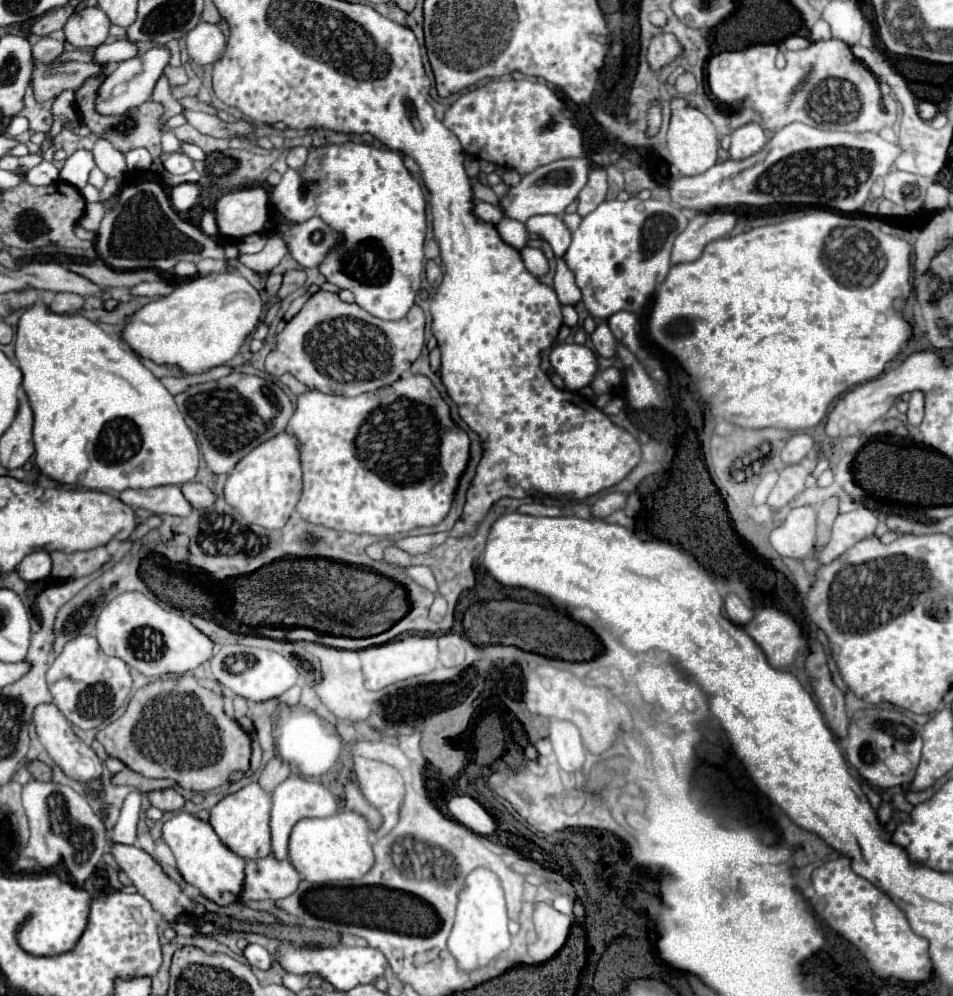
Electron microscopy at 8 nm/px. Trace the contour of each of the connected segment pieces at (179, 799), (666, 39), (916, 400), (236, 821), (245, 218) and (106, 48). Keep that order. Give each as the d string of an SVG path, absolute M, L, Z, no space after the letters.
M165 788L165 790L151 790L149 792L149 802L151 806L163 810L163 812L177 812L183 808L185 798L173 790L173 788Z
M657 34L649 46L649 64L653 70L661 70L671 60L681 56L681 46L673 34Z
M911 392L907 422L913 424L913 426L919 426L921 420L923 420L923 394L921 392Z
M251 782L237 790L235 794L225 796L213 810L209 824L217 832L223 844L227 844L241 858L265 858L271 854L271 834L269 834L269 818L271 818L271 794L265 792L257 782Z
M245 188L223 194L215 204L215 220L219 232L229 238L245 238L263 230L263 206L267 206L267 192L263 188Z
M117 40L117 42L105 42L95 50L95 60L99 64L117 64L123 60L129 60L137 54L135 44L131 44L129 40Z

